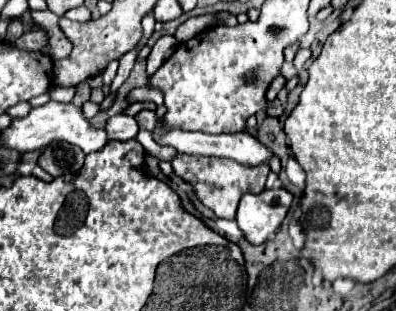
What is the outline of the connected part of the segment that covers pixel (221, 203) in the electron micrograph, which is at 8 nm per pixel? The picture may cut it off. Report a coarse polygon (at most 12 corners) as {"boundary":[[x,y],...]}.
{"boundary":[[177,154],[173,172],[217,218],[263,192],[269,166]]}

